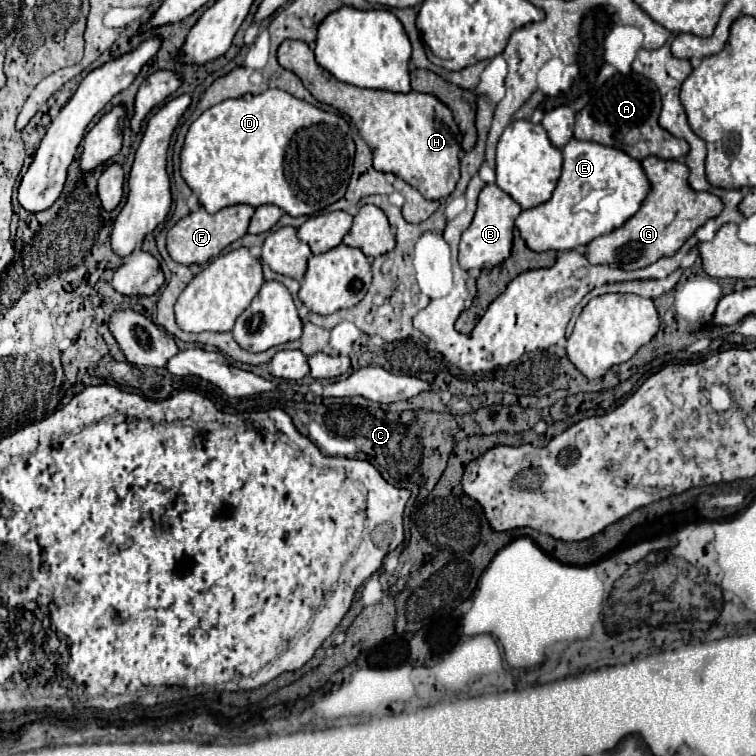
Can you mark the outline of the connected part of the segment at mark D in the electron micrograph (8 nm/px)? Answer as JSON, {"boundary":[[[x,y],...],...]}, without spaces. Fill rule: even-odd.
{"boundary":[[[268,89],[262,95],[226,99],[204,111],[188,129],[180,155],[180,173],[208,213],[246,203],[252,207],[276,205],[292,217],[302,217],[314,215],[344,197],[352,161],[354,141],[348,123],[340,115],[322,111],[282,89]]]}

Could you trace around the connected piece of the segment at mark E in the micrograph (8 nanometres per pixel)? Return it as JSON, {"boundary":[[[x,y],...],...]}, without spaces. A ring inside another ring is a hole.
{"boundary":[[[572,139],[562,149],[562,155],[564,155],[562,177],[560,177],[550,201],[542,203],[534,209],[522,211],[520,217],[516,219],[520,237],[526,241],[526,245],[532,251],[538,251],[538,253],[550,251],[550,249],[570,251],[576,247],[584,247],[592,239],[618,229],[632,215],[636,215],[636,211],[644,203],[646,195],[650,193],[650,181],[644,175],[642,165],[620,149],[606,147],[606,145],[592,143],[592,141]],[[594,189],[612,189],[614,193],[608,195],[604,199],[604,203],[600,203],[600,211],[596,215],[590,215],[586,211],[572,213],[572,207]]]}

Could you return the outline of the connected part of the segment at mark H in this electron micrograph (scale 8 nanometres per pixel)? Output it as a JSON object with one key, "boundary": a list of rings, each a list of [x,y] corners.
{"boundary":[[[286,39],[278,49],[278,63],[296,73],[312,97],[346,113],[358,127],[362,139],[372,149],[372,165],[376,171],[394,173],[410,183],[426,199],[438,201],[448,197],[460,179],[460,143],[462,135],[452,119],[450,109],[434,95],[424,93],[390,93],[376,89],[360,89],[334,79],[314,61],[314,51],[304,41]]]}

